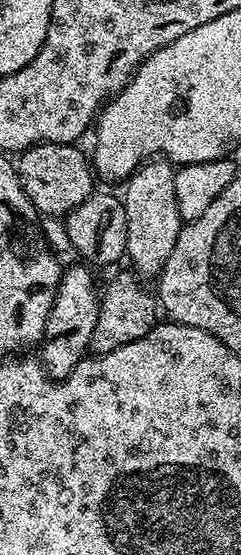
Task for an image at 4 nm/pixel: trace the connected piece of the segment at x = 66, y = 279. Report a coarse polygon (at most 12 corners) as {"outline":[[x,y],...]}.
{"outline":[[67,266],[40,344],[42,368],[66,379],[87,358],[100,291]]}

